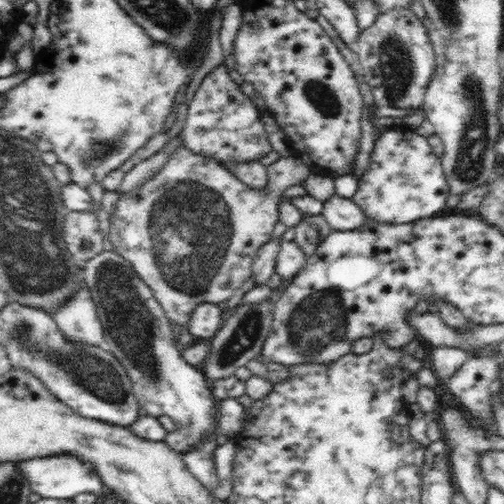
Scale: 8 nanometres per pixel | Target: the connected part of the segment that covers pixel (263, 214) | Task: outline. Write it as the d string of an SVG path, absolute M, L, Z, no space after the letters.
M182 147L169 156L162 170L156 174L156 176L152 176L148 183L145 183L130 193L120 193L115 213L113 217L110 217L109 240L113 244L114 250L132 264L136 274L152 289L152 294L156 297L162 309L164 309L164 313L166 313L166 317L170 319L170 322L182 326L183 332L188 330L191 314L199 304L209 302L210 304L217 305L219 302L227 301L232 294L234 294L234 291L238 290L238 288L251 277L251 266L258 252L258 248L272 240L274 226L280 221L277 208L280 198L283 197L283 192L291 186L303 185L313 169L310 169L310 167L302 163L300 156L296 153L292 153L288 157L281 157L276 160L274 164L270 164L270 166L267 167L267 171L269 179L267 188L264 191L256 191L256 189L252 189L242 183L236 175L224 167L224 164L218 163L216 160L205 157L204 155L194 154L188 150L188 148Z

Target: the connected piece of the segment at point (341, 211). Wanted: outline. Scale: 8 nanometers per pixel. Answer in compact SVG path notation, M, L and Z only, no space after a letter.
M337 194L322 202L322 214L332 230L360 230L366 222L364 211L351 199Z

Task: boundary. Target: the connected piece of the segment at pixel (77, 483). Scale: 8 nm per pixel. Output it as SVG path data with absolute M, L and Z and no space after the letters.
M73 453L22 461L18 463L17 470L27 478L31 492L43 498L73 499L74 496L84 492L99 495L106 490L101 478L89 467L89 464L73 456Z

